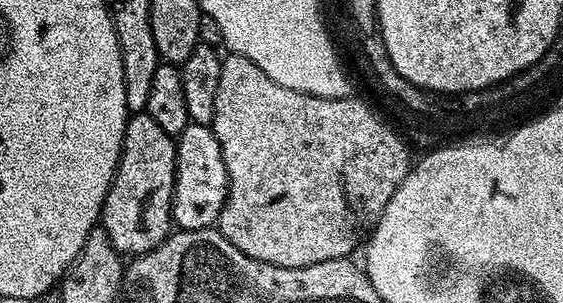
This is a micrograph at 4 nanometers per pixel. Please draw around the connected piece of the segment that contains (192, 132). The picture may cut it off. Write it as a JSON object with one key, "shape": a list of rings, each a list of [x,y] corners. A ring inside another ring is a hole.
{"shape":[[[188,123],[187,128],[175,139],[175,188],[171,202],[171,221],[178,230],[192,231],[215,227],[219,214],[227,204],[227,170],[225,157],[221,157],[221,145],[210,127],[200,123]]]}

